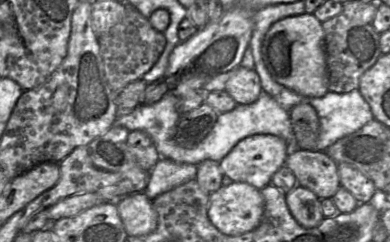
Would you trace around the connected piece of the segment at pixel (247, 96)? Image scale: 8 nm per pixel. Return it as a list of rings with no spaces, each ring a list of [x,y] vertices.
[[[242,66],[232,70],[225,91],[240,105],[254,103],[263,93],[260,77],[255,69]]]

